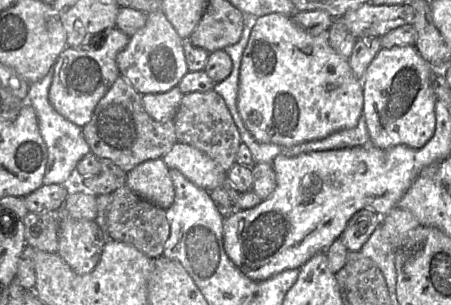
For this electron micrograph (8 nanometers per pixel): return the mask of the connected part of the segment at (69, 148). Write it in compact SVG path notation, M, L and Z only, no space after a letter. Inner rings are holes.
M53 68L41 80L29 85L27 103L30 104L37 115L40 134L45 142L48 152L46 171L43 185L67 185L73 187L77 184L76 166L87 154L90 148L82 134L82 128L62 117L49 101L49 88L53 78Z

